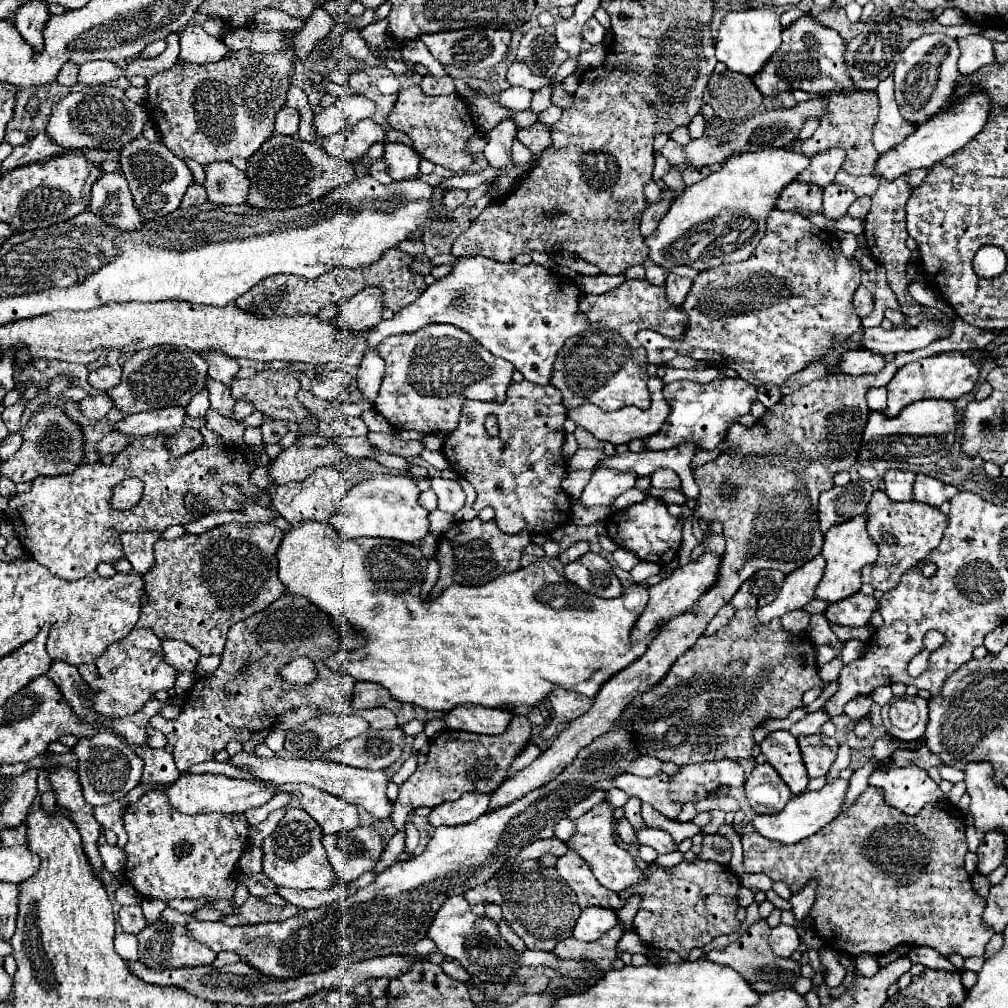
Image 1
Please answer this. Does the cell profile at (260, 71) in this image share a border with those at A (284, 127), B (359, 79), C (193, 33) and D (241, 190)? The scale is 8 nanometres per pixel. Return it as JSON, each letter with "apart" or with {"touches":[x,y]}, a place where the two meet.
{"A":{"touches":[276,116]},"B":"apart","C":{"touches":[204,63]},"D":{"touches":[216,160]}}

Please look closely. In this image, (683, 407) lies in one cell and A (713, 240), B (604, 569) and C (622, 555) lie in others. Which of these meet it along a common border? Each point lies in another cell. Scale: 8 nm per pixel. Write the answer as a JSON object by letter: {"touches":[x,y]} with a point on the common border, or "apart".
{"A":"apart","B":"apart","C":"apart"}

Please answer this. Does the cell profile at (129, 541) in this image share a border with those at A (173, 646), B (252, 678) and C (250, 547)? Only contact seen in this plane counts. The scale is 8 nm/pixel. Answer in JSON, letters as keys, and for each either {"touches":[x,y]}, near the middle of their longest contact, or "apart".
{"A":"apart","B":"apart","C":{"touches":[153,555]}}

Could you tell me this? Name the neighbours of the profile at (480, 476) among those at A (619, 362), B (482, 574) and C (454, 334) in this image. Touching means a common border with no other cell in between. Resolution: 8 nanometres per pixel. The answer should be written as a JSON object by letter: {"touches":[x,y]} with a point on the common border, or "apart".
{"A":{"touches":[561,395]},"B":{"touches":[510,533]},"C":{"touches":[477,399]}}

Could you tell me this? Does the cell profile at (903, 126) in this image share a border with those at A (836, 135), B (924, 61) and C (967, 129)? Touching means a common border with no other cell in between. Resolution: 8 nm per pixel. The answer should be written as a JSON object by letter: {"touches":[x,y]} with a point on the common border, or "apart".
{"A":{"touches":[875,122]},"B":{"touches":[898,104]},"C":{"touches":[899,142]}}

